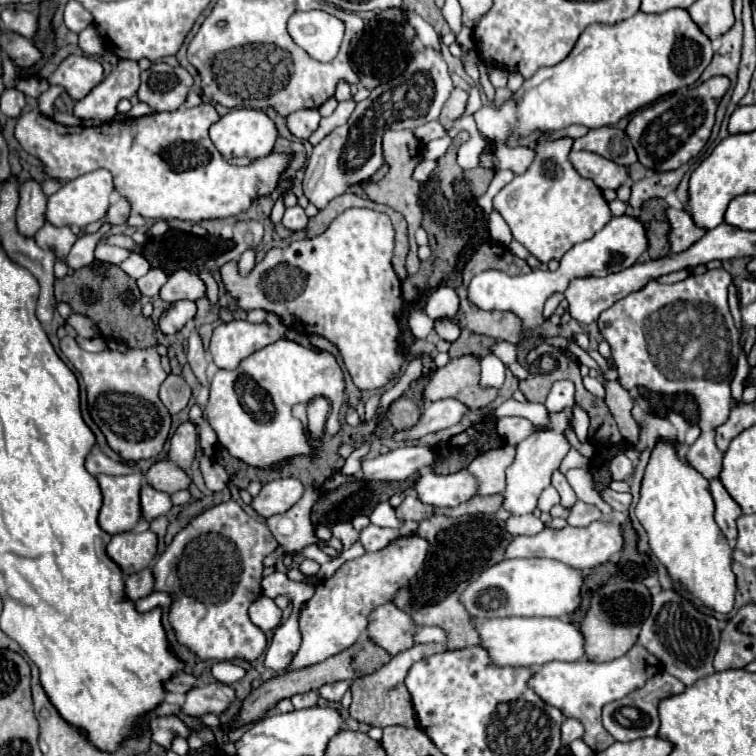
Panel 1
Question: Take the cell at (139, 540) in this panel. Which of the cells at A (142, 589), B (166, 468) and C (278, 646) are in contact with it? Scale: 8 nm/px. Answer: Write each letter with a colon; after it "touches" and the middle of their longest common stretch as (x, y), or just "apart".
A: touches (137, 572)
B: apart
C: apart

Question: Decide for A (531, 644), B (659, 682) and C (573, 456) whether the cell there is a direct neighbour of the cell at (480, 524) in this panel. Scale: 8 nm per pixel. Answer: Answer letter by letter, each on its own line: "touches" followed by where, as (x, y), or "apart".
A: touches (476, 631)
B: apart
C: apart

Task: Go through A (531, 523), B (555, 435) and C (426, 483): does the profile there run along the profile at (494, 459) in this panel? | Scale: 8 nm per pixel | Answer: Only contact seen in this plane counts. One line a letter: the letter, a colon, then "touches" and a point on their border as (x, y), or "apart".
A: apart
B: touches (507, 468)
C: touches (476, 477)

